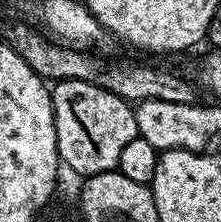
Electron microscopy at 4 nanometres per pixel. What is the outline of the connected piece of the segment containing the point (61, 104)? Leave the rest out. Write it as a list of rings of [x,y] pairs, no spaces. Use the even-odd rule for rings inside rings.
[[[58,80],[51,85],[50,91],[61,165],[67,171],[69,168],[70,171],[77,172],[80,178],[97,176],[103,172],[119,169],[122,150],[140,135],[138,123],[135,122],[133,105],[118,94],[106,90],[101,84],[91,84],[85,80]]]

